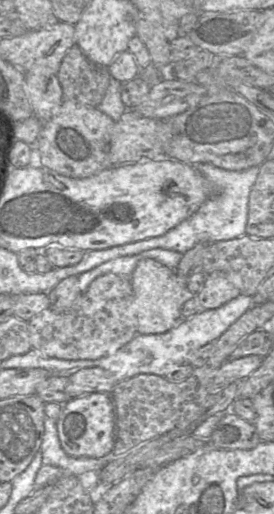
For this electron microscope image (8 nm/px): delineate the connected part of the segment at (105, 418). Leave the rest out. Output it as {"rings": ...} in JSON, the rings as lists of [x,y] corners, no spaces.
{"rings":[[[89,393],[62,404],[56,420],[58,437],[65,453],[73,457],[101,458],[110,455],[114,446],[114,406],[110,394]]]}

